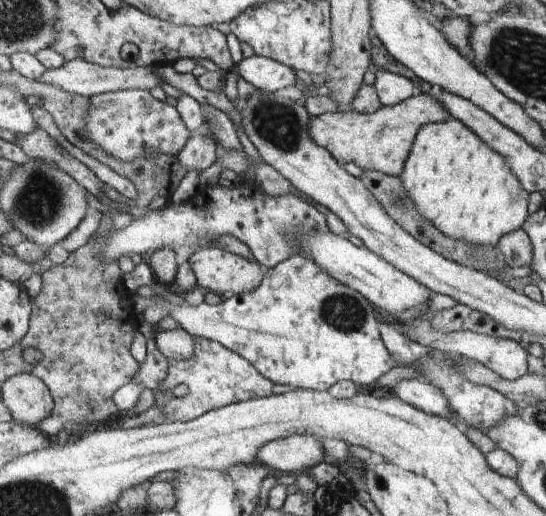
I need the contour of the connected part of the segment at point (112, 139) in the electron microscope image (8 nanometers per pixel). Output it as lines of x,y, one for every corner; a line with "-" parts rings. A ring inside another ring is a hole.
149,90
104,92
89,100
89,112
85,115
87,133
96,146
116,159
133,162
149,154
178,157
193,136
178,107
158,101

